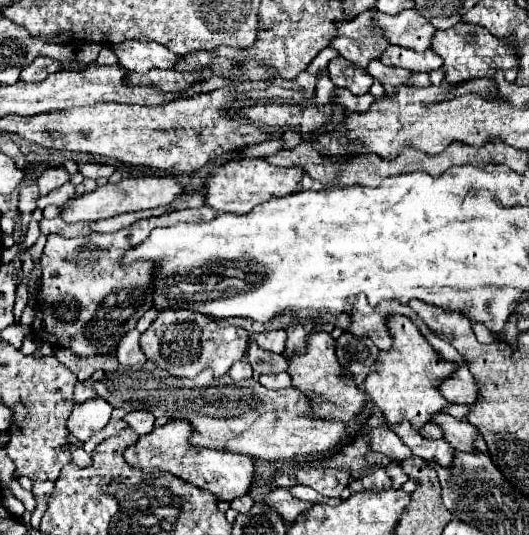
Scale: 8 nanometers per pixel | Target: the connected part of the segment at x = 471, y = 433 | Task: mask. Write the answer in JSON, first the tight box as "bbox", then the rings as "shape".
{"bbox":[433,414,481,452],"shape":[[[435,414],[433,422],[437,422],[443,428],[443,438],[461,452],[479,452],[475,446],[475,438],[481,436],[475,426],[471,426],[465,420],[455,420],[449,414]]]}

